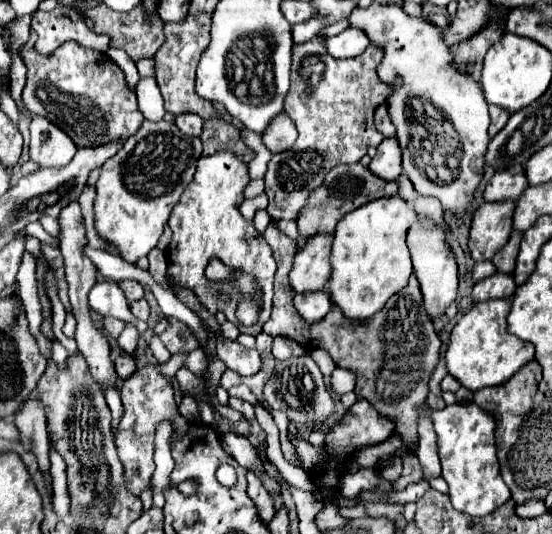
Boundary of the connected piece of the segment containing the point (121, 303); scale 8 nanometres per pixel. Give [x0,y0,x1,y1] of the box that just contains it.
[89,282,147,336]

